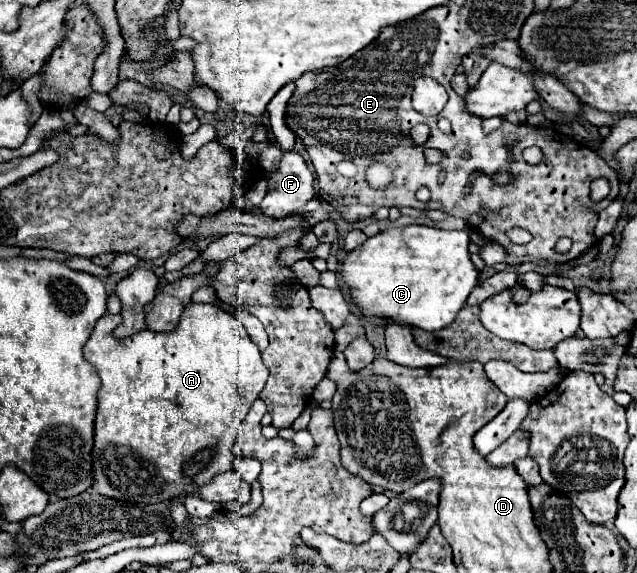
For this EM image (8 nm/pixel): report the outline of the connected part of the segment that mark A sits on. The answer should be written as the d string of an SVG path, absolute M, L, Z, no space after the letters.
M188 304L184 308L184 314L180 316L180 322L174 332L152 332L144 330L140 334L134 334L132 338L114 338L112 330L120 324L122 316L120 314L104 314L90 336L90 340L84 346L84 358L96 368L102 388L98 392L98 414L96 414L96 424L94 424L94 450L92 450L92 462L94 462L94 492L104 494L108 498L116 500L126 500L126 502L144 502L144 504L156 504L156 502L168 502L170 498L178 494L196 494L202 484L212 480L216 474L226 472L234 466L236 456L232 452L232 446L240 434L242 420L246 418L252 402L260 396L262 388L266 386L268 378L268 368L262 364L262 354L260 350L252 344L244 324L230 312L222 310L220 306L214 304Z

